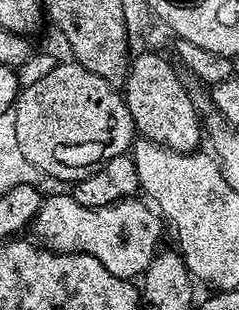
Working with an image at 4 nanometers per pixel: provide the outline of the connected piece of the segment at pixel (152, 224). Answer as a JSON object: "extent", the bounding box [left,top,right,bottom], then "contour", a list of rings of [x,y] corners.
{"extent":[32,194,163,280],"contour":[[[70,194],[47,195],[42,201],[40,210],[34,215],[32,232],[38,235],[37,243],[49,248],[52,252],[83,252],[96,258],[96,262],[100,262],[100,266],[104,266],[108,274],[116,274],[121,280],[130,280],[141,277],[146,267],[150,265],[156,255],[154,243],[157,242],[158,235],[162,232],[163,221],[159,213],[149,203],[146,204],[141,204],[138,198],[127,198],[103,208],[89,208],[80,206],[80,202],[76,202]]]}

